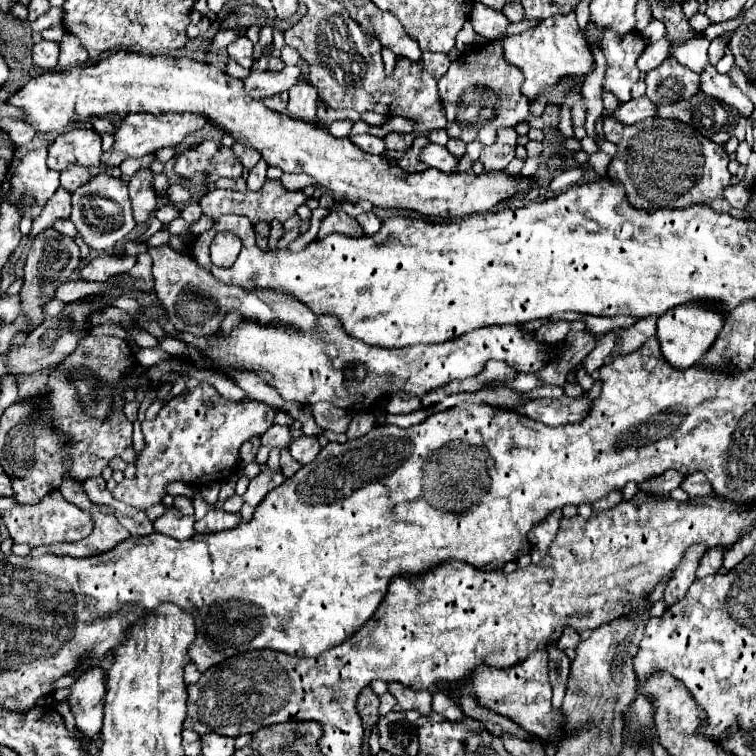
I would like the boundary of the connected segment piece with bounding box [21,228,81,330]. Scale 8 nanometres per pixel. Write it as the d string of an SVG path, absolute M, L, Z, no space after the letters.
M47 228L45 232L37 234L31 240L29 256L25 262L25 286L21 288L21 300L23 300L23 314L31 320L31 330L37 328L43 322L43 310L41 306L53 296L53 292L59 288L59 284L71 280L75 270L81 266L81 252L75 244L75 238L69 238L65 234L59 234L55 228Z

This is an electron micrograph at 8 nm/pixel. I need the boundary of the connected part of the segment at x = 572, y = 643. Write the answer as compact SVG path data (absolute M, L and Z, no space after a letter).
M565 628L563 630L563 634L561 634L561 638L555 642L559 648L561 648L561 652L565 652L571 660L575 658L575 650L577 650L577 644L581 642L581 636L573 630L573 628Z

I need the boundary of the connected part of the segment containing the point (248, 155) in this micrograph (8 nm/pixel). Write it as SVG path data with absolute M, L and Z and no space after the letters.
M233 144L231 146L231 150L233 150L233 154L239 158L239 162L247 168L247 170L251 170L259 160L261 160L261 154L257 152L257 150L253 150L253 148L247 148L247 146L243 146L243 144Z

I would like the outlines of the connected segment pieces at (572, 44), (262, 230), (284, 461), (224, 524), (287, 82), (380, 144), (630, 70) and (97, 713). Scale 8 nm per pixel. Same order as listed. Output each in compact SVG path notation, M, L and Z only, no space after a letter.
M575 12L565 16L551 16L541 20L537 26L507 36L503 40L503 56L509 64L517 66L525 74L523 94L533 100L543 90L549 90L561 76L587 76L593 70L593 54L589 52L587 40L575 22Z
M260 221L255 225L255 229L257 230L257 246L261 248L261 250L268 250L268 236L270 232L270 226Z
M287 448L281 450L281 472L283 472L283 476L285 476L285 478L291 478L299 468L301 468L301 466L289 456L289 450L287 450Z
M211 506L209 512L194 523L194 528L200 534L215 533L235 528L239 522L241 522L239 514L231 514L231 512L225 512L221 508Z
M285 66L281 72L251 70L251 74L243 80L243 86L247 96L263 100L277 92L287 92L297 82L297 78L299 78L297 66Z
M359 134L359 136L353 136L351 142L357 144L363 152L371 152L371 154L383 154L385 152L385 140L379 136Z
M605 30L601 50L607 58L603 90L613 92L621 102L627 102L631 98L631 86L637 82L635 62L645 50L645 42L637 32L617 36L613 30Z
M91 668L89 672L83 672L73 686L69 688L69 706L75 714L77 720L77 728L91 740L97 740L99 730L101 730L101 720L103 720L103 698L105 698L105 672L103 668Z

